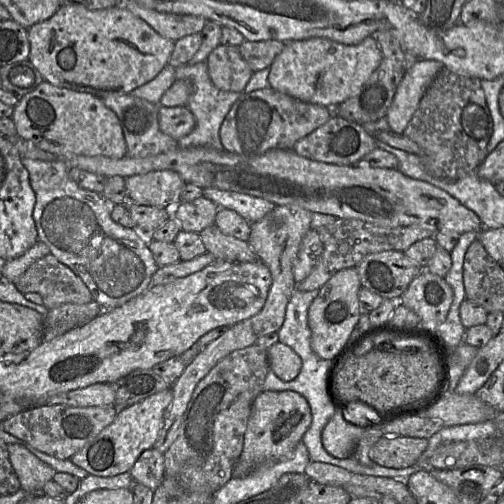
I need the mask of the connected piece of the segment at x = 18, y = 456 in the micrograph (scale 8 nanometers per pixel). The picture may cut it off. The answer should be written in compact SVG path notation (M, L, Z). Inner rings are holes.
M7 444L11 465L19 479L21 490L28 496L41 494L43 486L57 473L20 444Z

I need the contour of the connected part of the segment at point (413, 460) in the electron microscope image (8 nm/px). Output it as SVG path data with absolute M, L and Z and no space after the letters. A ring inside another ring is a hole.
M382 436L370 449L370 458L386 468L403 469L415 465L427 449L428 439Z

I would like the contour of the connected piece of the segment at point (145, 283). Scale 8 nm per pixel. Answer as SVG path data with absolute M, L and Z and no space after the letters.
M22 158L29 173L31 188L36 196L33 218L39 241L45 243L50 253L81 278L89 289L92 300L103 310L109 310L144 293L149 287L158 266L148 247L147 239L137 229L125 228L111 218L111 205L102 194L80 187L69 174L67 160L50 161Z

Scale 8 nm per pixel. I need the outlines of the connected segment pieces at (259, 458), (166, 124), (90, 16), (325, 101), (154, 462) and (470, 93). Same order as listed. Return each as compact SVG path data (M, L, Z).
M262 391L252 402L241 455L234 465L233 476L242 476L268 463L282 460L302 441L312 422L306 399L294 391Z
M161 106L158 112L158 123L164 134L179 141L194 130L196 119L187 106Z
M62 4L56 13L49 19L32 25L27 29L30 43L30 55L28 61L40 72L43 79L54 86L89 93L98 98L109 93L132 93L136 88L154 79L169 63L169 59L175 47L175 41L162 37L143 19L135 16L126 8L108 8L102 10L90 10L82 4Z
M373 35L355 45L323 37L289 41L269 67L269 87L306 103L335 108L361 90L381 60L382 52Z
M155 447L143 451L129 472L135 483L140 483L154 492L165 476L164 454Z
M443 68L423 95L404 135L419 148L417 154L425 171L434 178L455 182L476 172L483 162L493 132L481 79Z

